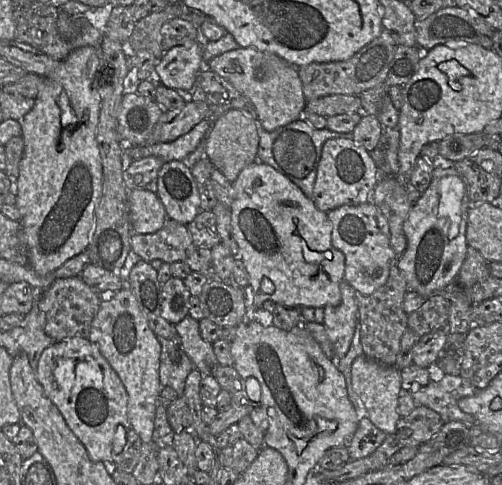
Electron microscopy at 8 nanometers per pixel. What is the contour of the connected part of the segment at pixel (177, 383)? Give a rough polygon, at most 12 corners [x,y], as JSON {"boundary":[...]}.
{"boundary":[[156,336],[161,344],[160,384],[184,396],[195,368],[182,348]]}

